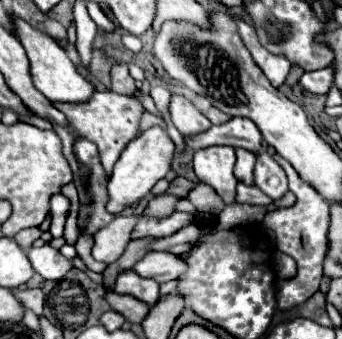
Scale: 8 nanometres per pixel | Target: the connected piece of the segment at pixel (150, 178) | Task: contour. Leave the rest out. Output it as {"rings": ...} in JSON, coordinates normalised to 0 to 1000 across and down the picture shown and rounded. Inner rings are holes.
{"rings":[[[450,369],[427,386],[415,386],[404,404],[392,404],[392,416],[380,416],[368,428],[351,469],[333,487],[333,504],[327,504],[327,522],[316,540],[316,575],[322,575],[316,622],[351,628],[363,611],[398,605],[409,587],[421,587],[439,569],[439,558],[462,540],[462,528],[485,522],[485,510],[497,504],[509,440],[515,440],[509,416],[485,392],[485,381],[468,369]]]}

